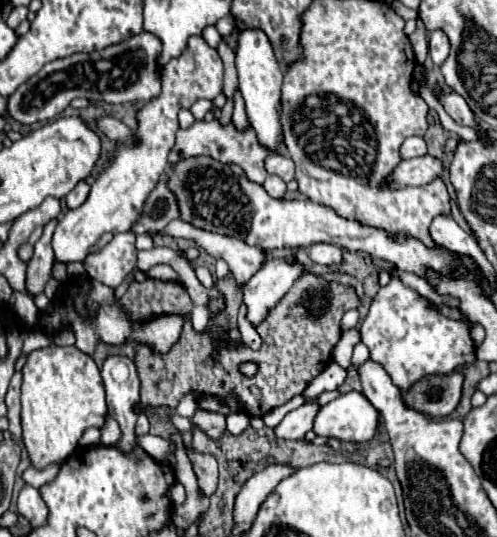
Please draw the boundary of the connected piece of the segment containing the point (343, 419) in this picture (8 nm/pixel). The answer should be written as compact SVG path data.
M358 392L344 394L322 406L314 418L312 430L318 436L346 442L370 440L378 426L378 410Z

